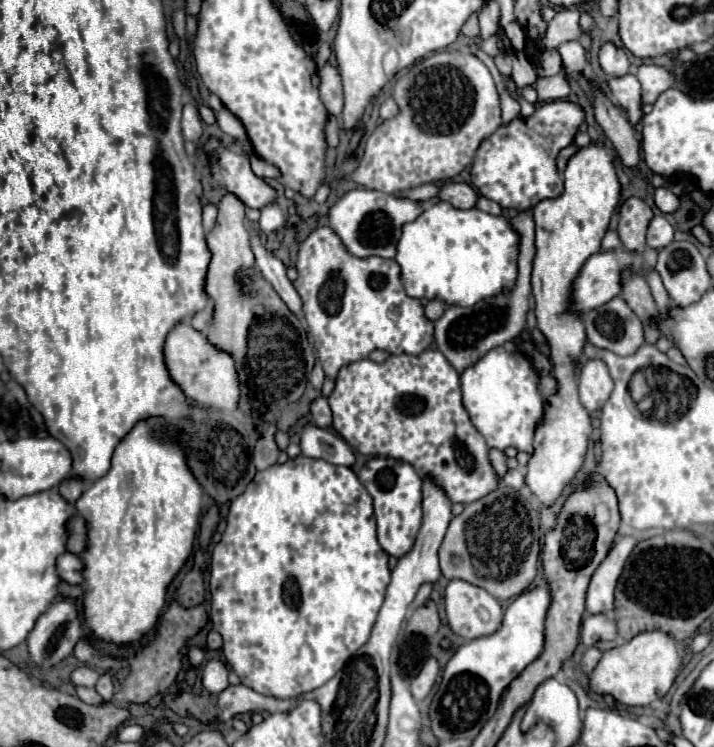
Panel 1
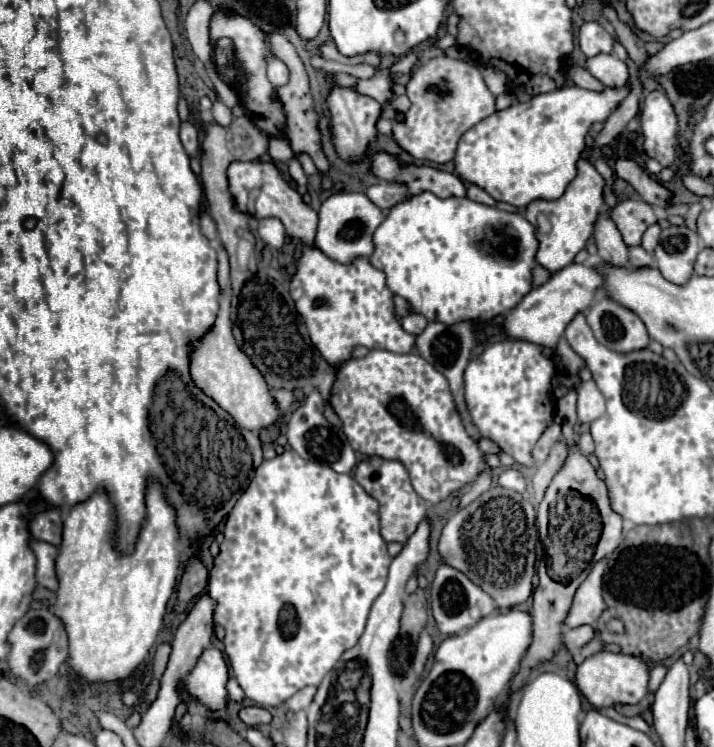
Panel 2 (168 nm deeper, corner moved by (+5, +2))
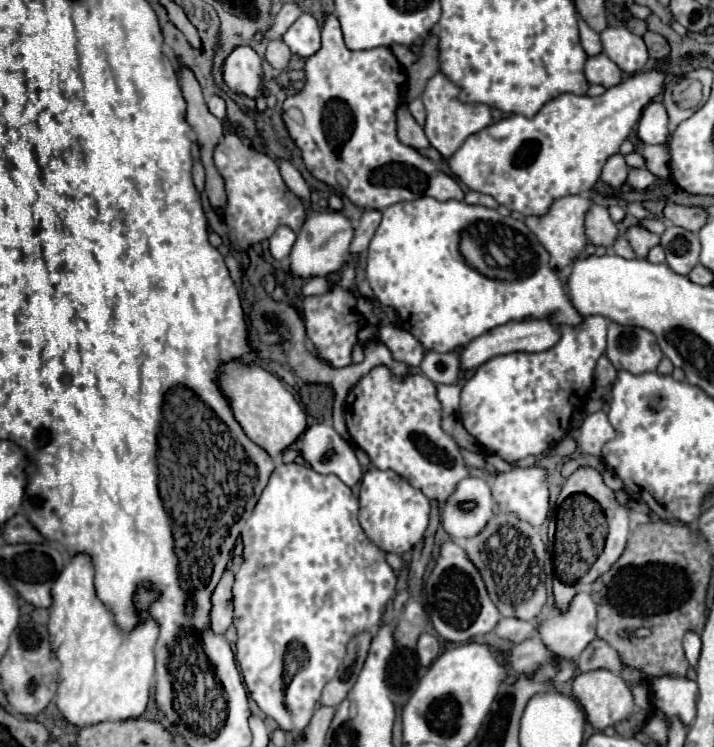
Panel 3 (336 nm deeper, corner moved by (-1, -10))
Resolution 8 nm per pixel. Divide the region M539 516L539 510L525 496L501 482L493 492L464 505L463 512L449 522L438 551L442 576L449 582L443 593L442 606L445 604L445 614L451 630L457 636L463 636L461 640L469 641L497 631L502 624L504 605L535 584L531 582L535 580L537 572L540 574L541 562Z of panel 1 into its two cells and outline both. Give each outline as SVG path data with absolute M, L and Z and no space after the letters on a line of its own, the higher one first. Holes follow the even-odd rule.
M501 482L493 492L464 505L463 512L455 515L449 522L438 551L442 576L447 580L465 580L479 586L504 605L519 597L535 584L531 584L535 580L535 574L540 574L542 540L539 539L539 516L539 510L525 496Z
M448 580L449 584L444 590L442 606L445 604L445 614L447 614L447 622L451 626L451 630L457 636L463 636L461 640L473 640L473 638L480 638L493 634L501 627L502 618L504 615L504 604L497 601L497 598L491 596L487 590L469 584L465 580Z

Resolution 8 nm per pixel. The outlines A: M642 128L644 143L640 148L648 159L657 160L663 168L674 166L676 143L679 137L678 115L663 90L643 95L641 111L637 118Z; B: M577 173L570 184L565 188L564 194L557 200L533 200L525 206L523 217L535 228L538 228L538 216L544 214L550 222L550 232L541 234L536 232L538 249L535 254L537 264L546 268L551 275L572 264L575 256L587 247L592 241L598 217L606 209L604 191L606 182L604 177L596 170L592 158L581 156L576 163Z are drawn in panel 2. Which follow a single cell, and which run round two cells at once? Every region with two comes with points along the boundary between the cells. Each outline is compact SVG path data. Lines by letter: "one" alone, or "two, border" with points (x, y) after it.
A: one
B: one

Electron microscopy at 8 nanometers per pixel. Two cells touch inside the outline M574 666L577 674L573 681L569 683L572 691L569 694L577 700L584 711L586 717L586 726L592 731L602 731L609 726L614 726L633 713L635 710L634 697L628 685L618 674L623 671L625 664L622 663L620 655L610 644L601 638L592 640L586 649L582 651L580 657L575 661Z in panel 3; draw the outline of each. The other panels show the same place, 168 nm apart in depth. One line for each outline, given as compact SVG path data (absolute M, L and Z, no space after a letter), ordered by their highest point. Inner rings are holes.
M595 638L586 646L574 666L579 673L604 669L619 674L625 668L618 652L601 638Z
M593 670L591 672L583 672L575 675L573 681L569 683L572 691L569 694L577 700L584 711L586 717L586 726L592 731L602 731L609 726L614 726L617 722L621 722L633 713L635 710L634 697L632 691L628 689L628 685L617 673L610 670Z

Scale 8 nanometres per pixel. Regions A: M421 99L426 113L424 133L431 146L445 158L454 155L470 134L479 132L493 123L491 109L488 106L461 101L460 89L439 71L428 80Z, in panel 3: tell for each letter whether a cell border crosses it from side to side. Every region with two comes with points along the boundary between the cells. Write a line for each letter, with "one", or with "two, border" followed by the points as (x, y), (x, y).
A: one

